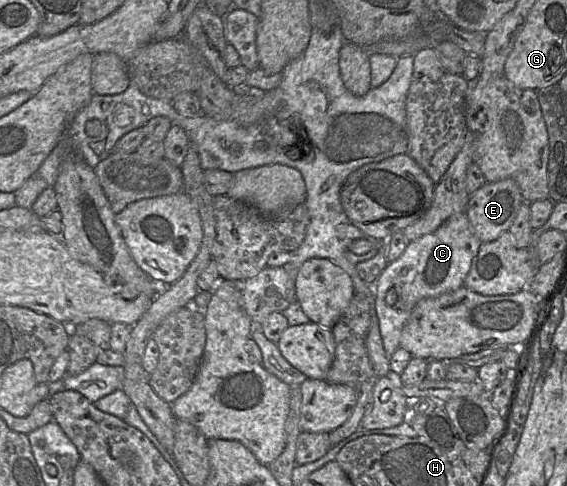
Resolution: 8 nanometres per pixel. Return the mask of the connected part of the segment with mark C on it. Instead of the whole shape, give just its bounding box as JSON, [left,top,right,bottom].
[375,212,481,359]

